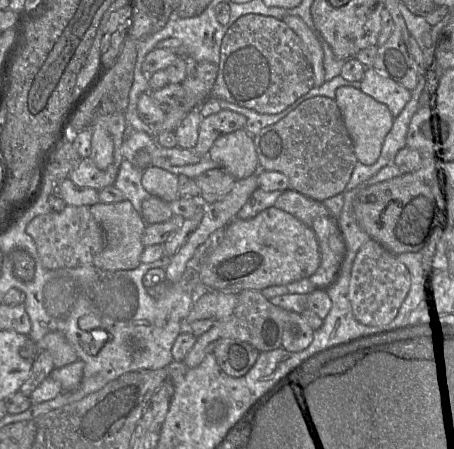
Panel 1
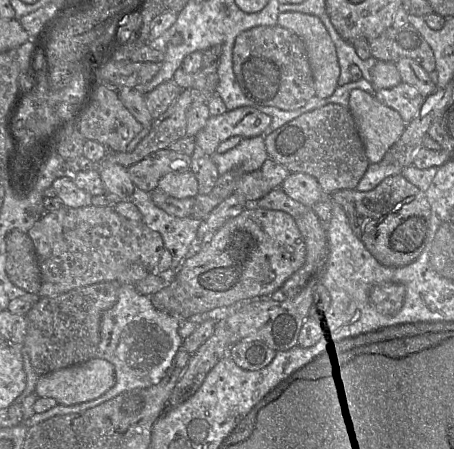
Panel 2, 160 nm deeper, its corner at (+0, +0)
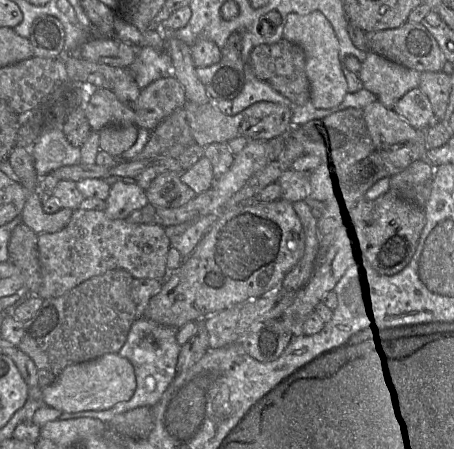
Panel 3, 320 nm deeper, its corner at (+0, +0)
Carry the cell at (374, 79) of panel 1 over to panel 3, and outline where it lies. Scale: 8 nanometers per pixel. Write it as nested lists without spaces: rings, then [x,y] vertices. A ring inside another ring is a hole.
[[[420,88],[408,91],[397,101],[393,110],[416,130],[426,131],[436,122],[431,103]]]

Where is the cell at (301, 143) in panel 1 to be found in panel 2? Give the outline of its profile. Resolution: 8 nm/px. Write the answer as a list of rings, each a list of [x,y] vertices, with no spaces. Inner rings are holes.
[[[330,103],[300,115],[265,134],[264,143],[270,159],[291,173],[313,176],[328,197],[339,190],[355,190],[370,165],[352,113],[339,104]]]

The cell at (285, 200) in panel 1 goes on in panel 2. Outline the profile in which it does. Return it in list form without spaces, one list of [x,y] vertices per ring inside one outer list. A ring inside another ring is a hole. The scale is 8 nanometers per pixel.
[[[313,209],[296,217],[295,221],[306,245],[306,259],[304,265],[283,284],[282,291],[307,287],[312,282],[321,283],[328,257],[326,228]]]

